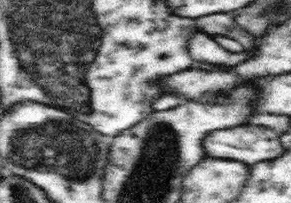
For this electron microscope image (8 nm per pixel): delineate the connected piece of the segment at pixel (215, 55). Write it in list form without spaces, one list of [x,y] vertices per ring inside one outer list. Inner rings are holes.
[[[196,32],[188,42],[188,52],[194,60],[208,62],[208,64],[222,64],[222,66],[236,66],[252,56],[256,56],[256,50],[252,52],[230,52],[222,48],[214,38],[208,34]]]

